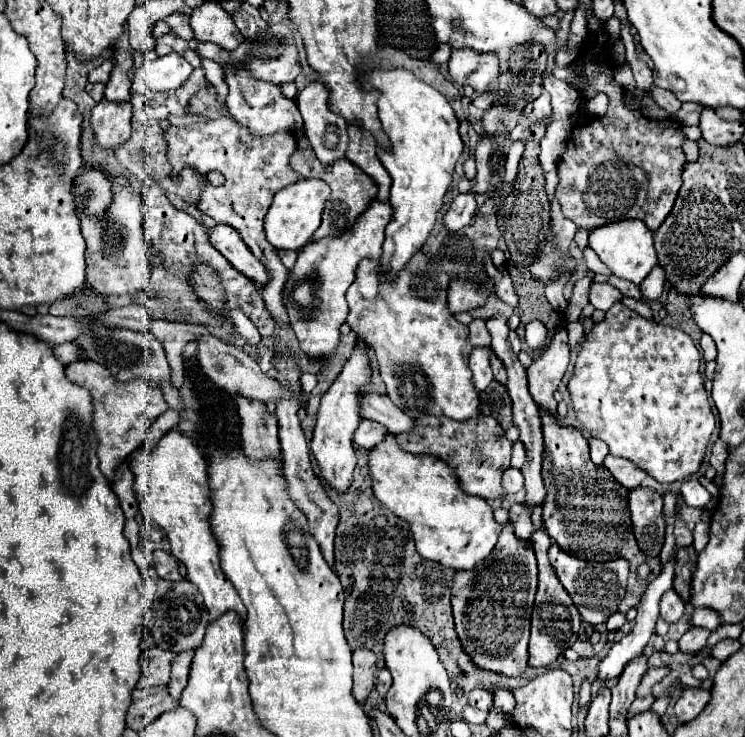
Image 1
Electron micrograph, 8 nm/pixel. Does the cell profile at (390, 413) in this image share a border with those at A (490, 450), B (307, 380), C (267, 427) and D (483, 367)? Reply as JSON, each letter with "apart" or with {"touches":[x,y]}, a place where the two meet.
{"A":{"touches":[407,429]},"B":"apart","C":"apart","D":"apart"}

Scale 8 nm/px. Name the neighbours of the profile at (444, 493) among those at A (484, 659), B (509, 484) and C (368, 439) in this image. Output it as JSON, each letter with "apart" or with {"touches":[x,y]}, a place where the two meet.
{"A":{"touches":[486,556]},"B":"apart","C":{"touches":[378,442]}}

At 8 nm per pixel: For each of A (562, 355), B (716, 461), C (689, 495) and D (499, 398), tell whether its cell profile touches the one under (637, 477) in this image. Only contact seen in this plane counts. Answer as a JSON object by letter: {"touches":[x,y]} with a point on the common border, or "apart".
{"A":"apart","B":"apart","C":"apart","D":"apart"}

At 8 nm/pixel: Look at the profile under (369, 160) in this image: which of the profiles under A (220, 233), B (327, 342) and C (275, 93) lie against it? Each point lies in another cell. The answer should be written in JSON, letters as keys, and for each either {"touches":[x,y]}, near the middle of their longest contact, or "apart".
{"A":"apart","B":{"touches":[382,200]},"C":"apart"}

